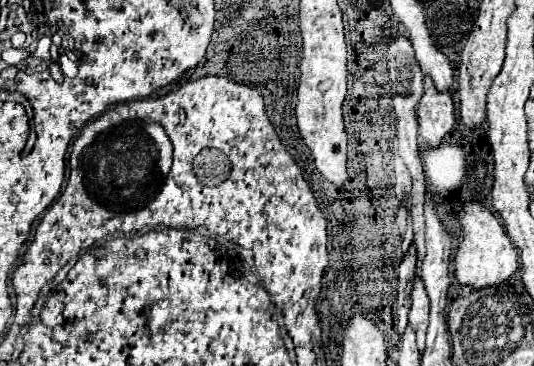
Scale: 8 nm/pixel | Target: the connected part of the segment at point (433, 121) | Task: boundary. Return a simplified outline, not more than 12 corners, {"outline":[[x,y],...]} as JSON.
{"outline":[[424,76],[420,136],[436,148],[456,124],[450,94]]}

